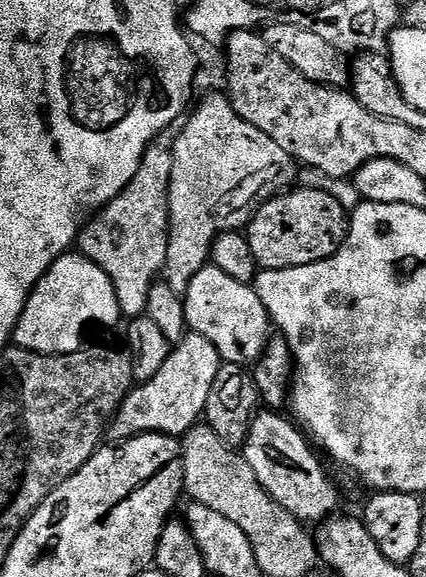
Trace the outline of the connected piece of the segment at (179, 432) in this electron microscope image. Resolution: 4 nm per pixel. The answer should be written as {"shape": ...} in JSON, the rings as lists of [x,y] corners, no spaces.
{"shape":[[[187,331],[186,337],[171,347],[168,362],[164,362],[160,374],[131,388],[108,429],[109,435],[114,435],[113,439],[118,442],[131,440],[133,436],[143,436],[149,432],[185,437],[186,433],[203,419],[208,394],[212,394],[212,382],[216,382],[216,374],[222,369],[223,363],[222,355],[216,350],[216,346],[212,346],[212,342],[208,342],[208,338],[204,338],[204,334]]]}

